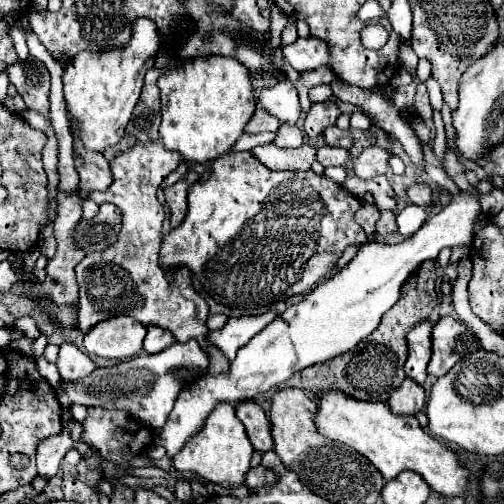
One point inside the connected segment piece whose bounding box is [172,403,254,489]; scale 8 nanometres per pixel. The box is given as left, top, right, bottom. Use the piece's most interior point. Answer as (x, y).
(221, 453)

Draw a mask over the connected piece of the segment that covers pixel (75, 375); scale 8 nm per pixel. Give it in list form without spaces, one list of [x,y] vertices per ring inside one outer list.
[[[70,343],[60,345],[56,365],[62,379],[70,383],[80,383],[80,379],[84,379],[96,369],[96,363],[86,353],[82,353],[76,345],[70,345]]]

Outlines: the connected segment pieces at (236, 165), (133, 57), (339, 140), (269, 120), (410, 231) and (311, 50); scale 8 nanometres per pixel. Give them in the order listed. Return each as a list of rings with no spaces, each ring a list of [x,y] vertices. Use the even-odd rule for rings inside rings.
[[[232,151],[230,155],[222,155],[216,161],[212,161],[204,169],[200,179],[190,187],[190,191],[188,191],[188,215],[186,215],[184,223],[180,223],[176,229],[172,229],[164,237],[160,257],[162,257],[162,263],[168,267],[178,267],[178,265],[188,267],[198,277],[198,281],[204,285],[204,289],[210,297],[214,297],[216,301],[220,301],[224,305],[230,305],[232,309],[256,309],[256,307],[272,305],[272,303],[284,301],[286,297],[294,297],[294,295],[308,291],[336,265],[336,261],[340,259],[340,255],[344,253],[346,247],[362,245],[368,241],[364,229],[354,221],[354,213],[358,211],[358,207],[362,207],[362,201],[358,197],[354,197],[350,191],[346,191],[342,185],[328,179],[326,175],[318,175],[314,171],[298,171],[298,173],[270,171],[252,155],[252,151]]]
[[[142,17],[134,21],[132,37],[126,47],[100,53],[82,51],[72,59],[72,63],[66,65],[62,81],[66,111],[72,117],[70,131],[76,141],[82,141],[84,149],[102,153],[108,147],[120,143],[132,109],[138,103],[144,75],[154,65],[158,49],[160,43],[156,25],[150,19]]]
[[[336,125],[326,127],[322,135],[324,135],[326,145],[330,145],[330,147],[344,147],[344,149],[352,147],[352,135],[350,135],[350,131],[338,129]]]
[[[258,107],[246,125],[246,133],[262,133],[262,131],[276,133],[280,129],[280,125],[282,123],[274,115],[268,115],[268,111],[262,111],[262,107]]]
[[[420,205],[404,207],[396,217],[398,233],[404,237],[414,235],[424,225],[424,221],[430,217],[430,213],[432,213],[432,205],[430,207],[420,207]]]
[[[298,37],[292,45],[286,45],[282,51],[286,61],[300,73],[324,67],[330,59],[328,43],[316,37]]]

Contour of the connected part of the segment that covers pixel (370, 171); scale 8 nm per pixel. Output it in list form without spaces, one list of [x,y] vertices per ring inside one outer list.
[[[372,145],[372,147],[366,147],[354,159],[354,171],[362,179],[382,175],[388,171],[388,161],[390,161],[390,153],[378,145]]]

